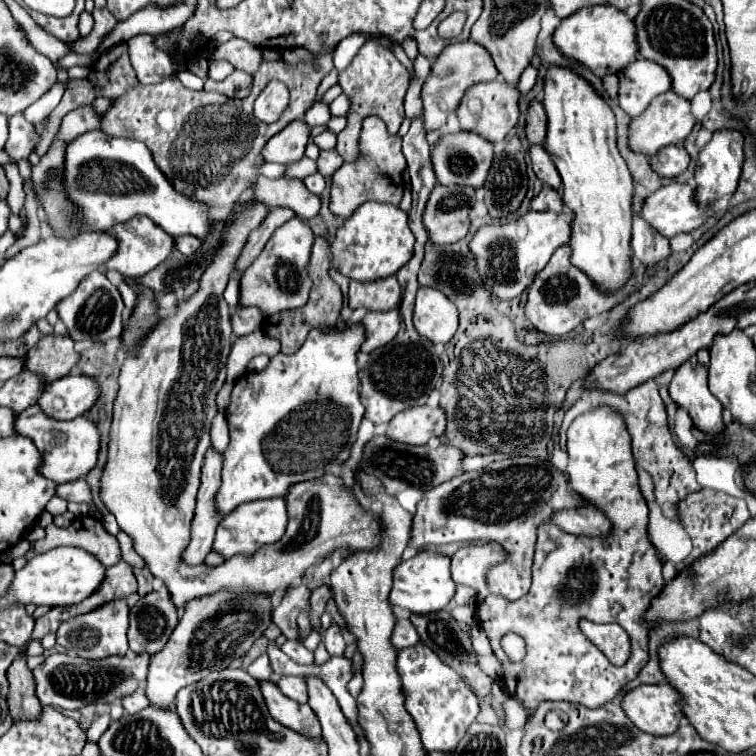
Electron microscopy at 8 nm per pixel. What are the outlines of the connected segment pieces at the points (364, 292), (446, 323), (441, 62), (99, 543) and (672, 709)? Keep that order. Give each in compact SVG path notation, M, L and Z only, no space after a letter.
M385 279L381 283L351 283L349 285L349 307L351 309L367 309L367 311L389 311L389 309L397 309L401 301L401 287L397 283L397 279Z
M419 287L413 323L421 337L447 343L457 331L457 307L435 287Z
M461 41L447 45L441 55L435 59L433 69L429 79L423 85L423 121L425 121L425 131L437 131L447 123L447 115L455 113L463 95L467 93L469 87L485 81L495 81L497 79L497 69L493 67L491 55L477 43L473 41Z
M77 517L69 527L49 525L45 531L47 537L33 543L33 549L37 553L45 553L61 545L71 545L71 547L81 547L91 555L95 555L103 567L111 567L121 559L117 539L109 535L103 529L101 521L93 517Z
M669 683L641 685L623 697L629 719L651 735L671 735L685 719L683 695Z

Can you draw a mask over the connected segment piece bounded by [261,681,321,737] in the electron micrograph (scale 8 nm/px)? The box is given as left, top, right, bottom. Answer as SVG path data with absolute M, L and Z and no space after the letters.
M273 681L261 683L261 691L263 691L265 703L269 707L269 713L279 723L283 723L285 727L289 727L301 735L307 735L307 737L319 737L321 735L319 719L307 703L301 705L301 703L293 703L293 699L285 699L277 691L277 685Z

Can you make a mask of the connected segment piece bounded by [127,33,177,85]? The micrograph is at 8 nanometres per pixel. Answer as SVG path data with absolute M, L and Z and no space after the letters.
M141 33L129 39L127 45L141 85L155 85L155 83L161 83L165 77L171 77L177 73L177 67L173 65L173 61L167 55L161 55L157 47L153 47L151 35Z

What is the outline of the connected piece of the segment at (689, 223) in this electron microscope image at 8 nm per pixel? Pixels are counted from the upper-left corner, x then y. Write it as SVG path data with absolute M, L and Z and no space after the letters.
M671 183L649 195L643 201L639 215L651 229L671 239L703 225L703 221L711 215L711 209L695 203L693 189L689 185Z

